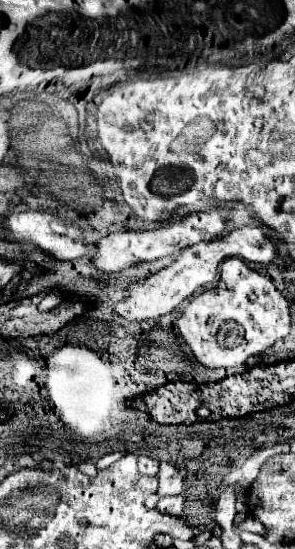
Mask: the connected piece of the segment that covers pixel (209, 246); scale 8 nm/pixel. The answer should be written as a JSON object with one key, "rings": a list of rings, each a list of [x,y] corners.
{"rings":[[[245,225],[241,229],[231,231],[225,237],[217,237],[213,241],[205,241],[205,243],[187,247],[171,265],[159,269],[157,273],[149,275],[147,279],[143,279],[139,283],[129,285],[125,289],[125,297],[119,299],[117,303],[113,303],[111,311],[127,321],[139,321],[139,323],[149,321],[149,319],[159,319],[165,313],[175,311],[187,297],[195,295],[203,285],[211,283],[217,275],[219,265],[229,257],[237,257],[241,261],[253,261],[253,263],[263,265],[263,263],[277,259],[277,251],[275,251],[275,245],[265,237],[261,227]]]}

